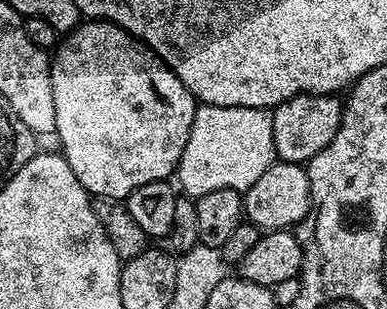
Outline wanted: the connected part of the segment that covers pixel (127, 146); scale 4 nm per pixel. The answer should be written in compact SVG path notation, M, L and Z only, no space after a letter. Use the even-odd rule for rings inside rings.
M87 19L80 22L79 26L66 32L65 38L56 46L51 59L51 80L53 81L53 106L57 109L55 135L63 146L60 147L61 153L69 161L69 169L77 173L77 181L81 181L88 195L100 199L123 201L129 193L133 193L133 189L141 189L141 185L149 185L149 181L170 180L178 172L185 141L189 141L189 133L193 129L197 101L191 96L189 89L181 85L181 77L177 77L177 73L173 73L173 69L169 69L169 65L159 60L141 40L134 39L125 29L104 19Z

